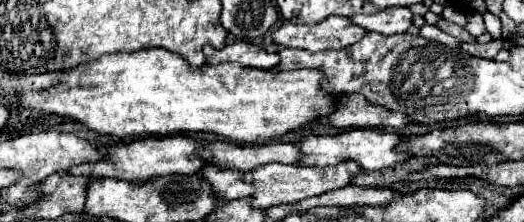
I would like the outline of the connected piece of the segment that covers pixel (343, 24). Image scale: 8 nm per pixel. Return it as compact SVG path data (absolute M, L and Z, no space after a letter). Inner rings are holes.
M329 16L325 22L313 26L301 26L295 22L285 22L273 32L273 42L289 48L303 50L341 50L359 42L367 34L365 28L349 22L345 16Z

